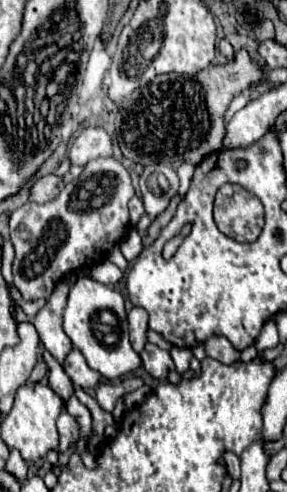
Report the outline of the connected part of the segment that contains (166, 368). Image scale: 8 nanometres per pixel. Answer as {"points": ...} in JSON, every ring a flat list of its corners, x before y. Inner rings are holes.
{"points":[[147,343,145,349,139,355,143,359,143,367,155,379,167,379,169,371,175,369,169,351,165,351,165,349,161,349,161,347,153,345,153,343]]}

